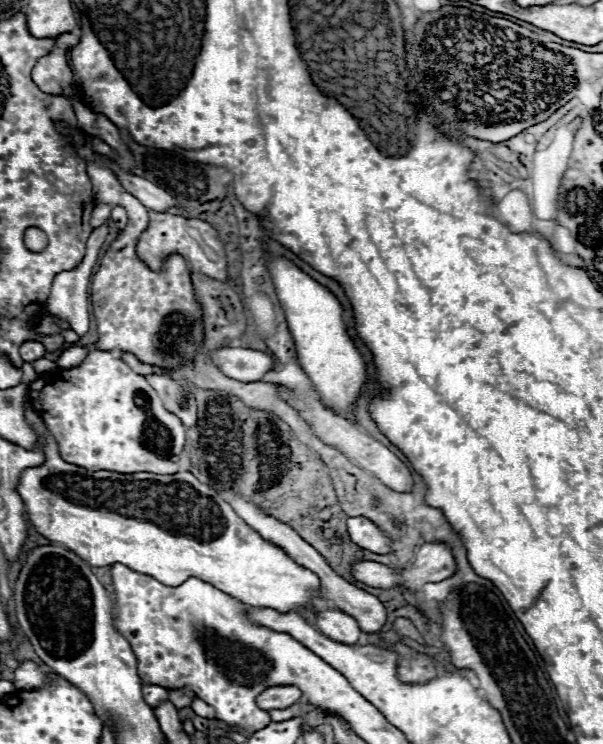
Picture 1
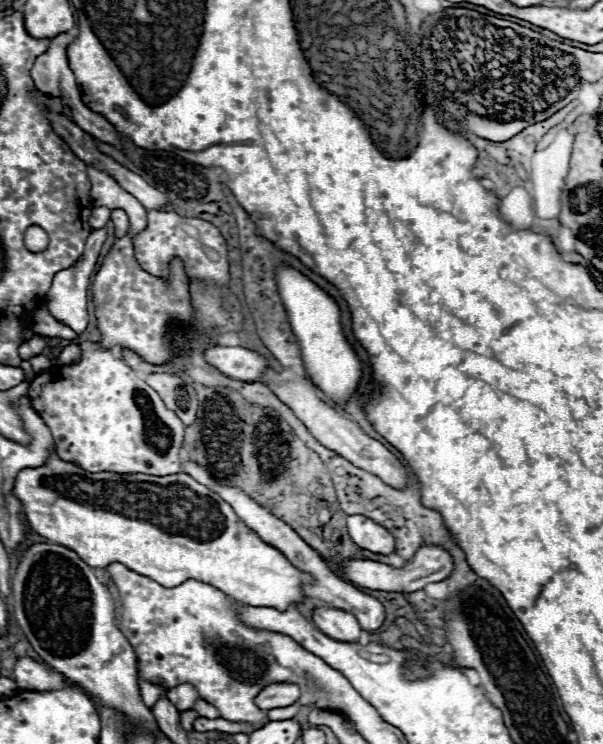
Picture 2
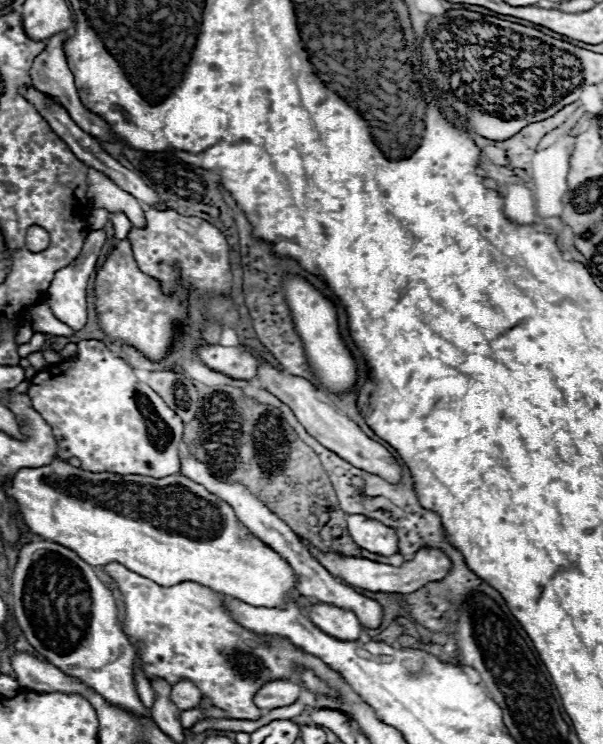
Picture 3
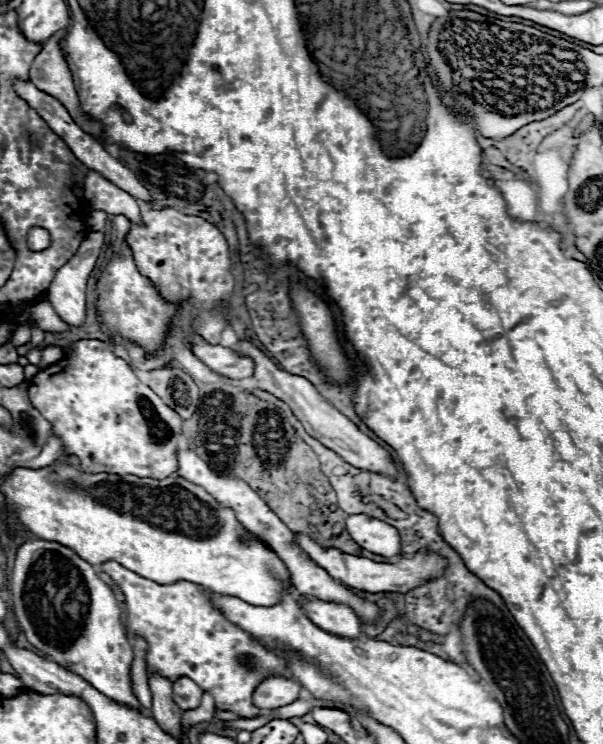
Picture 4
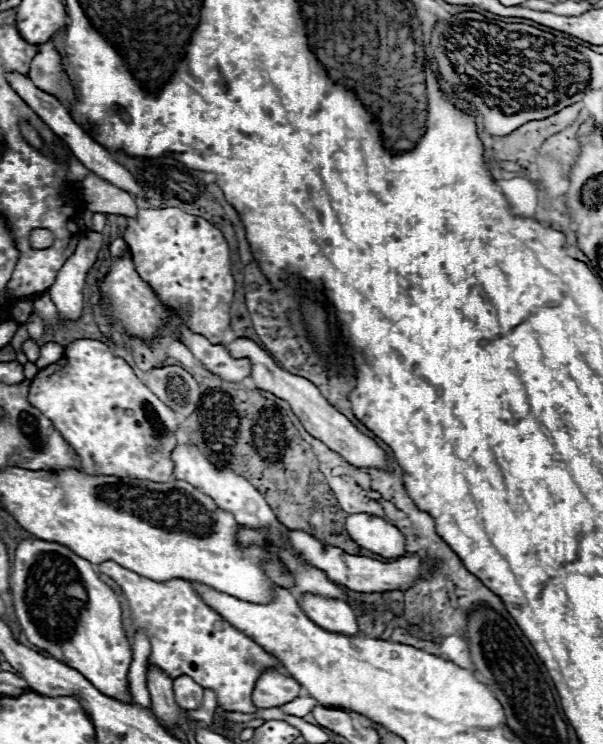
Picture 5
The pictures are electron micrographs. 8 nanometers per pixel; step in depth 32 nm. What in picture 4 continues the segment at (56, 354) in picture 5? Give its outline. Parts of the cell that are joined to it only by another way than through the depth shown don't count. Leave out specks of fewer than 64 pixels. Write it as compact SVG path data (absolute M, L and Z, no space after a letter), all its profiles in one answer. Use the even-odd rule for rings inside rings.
M46 346L46 348L42 350L42 364L40 364L40 368L42 368L42 366L56 364L60 358L62 358L62 350L60 350L60 348L56 348L56 346Z

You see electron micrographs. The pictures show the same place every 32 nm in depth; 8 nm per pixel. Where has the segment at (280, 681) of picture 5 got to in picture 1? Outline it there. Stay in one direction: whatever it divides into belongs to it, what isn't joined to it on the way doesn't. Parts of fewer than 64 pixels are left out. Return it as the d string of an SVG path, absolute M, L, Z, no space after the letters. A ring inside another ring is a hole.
M272 686L264 690L258 698L256 704L262 710L284 710L300 700L302 692L296 686Z

